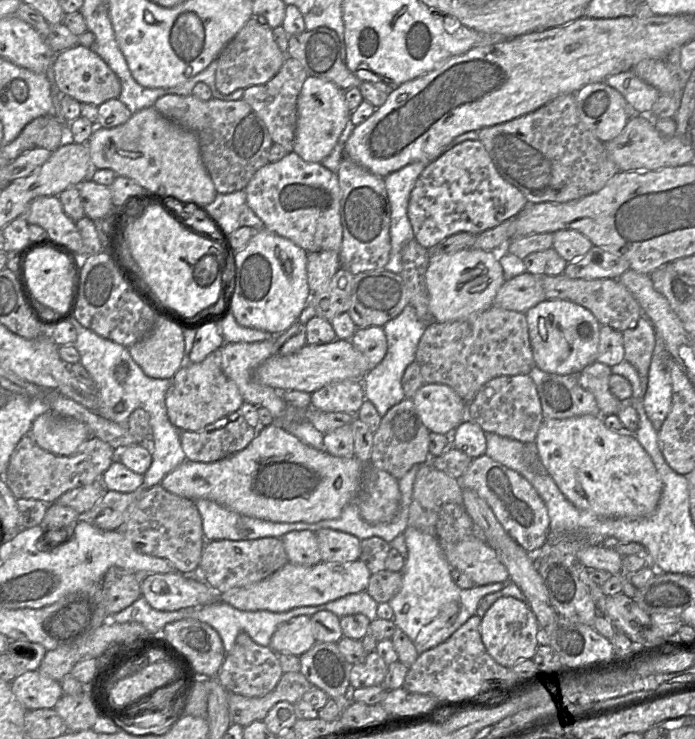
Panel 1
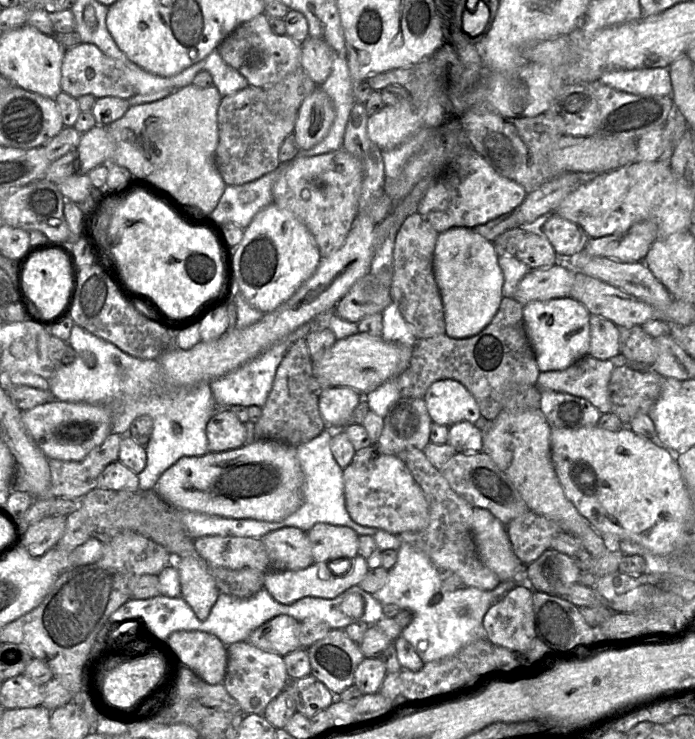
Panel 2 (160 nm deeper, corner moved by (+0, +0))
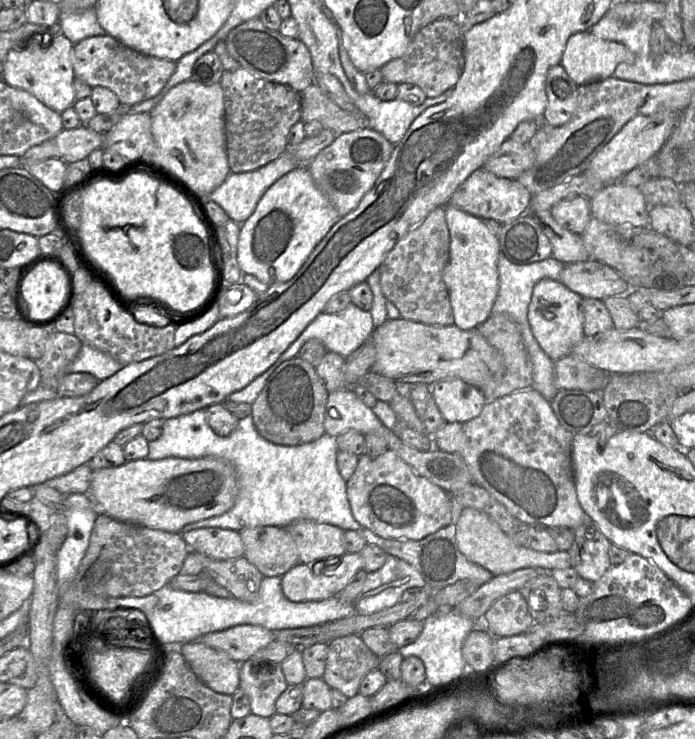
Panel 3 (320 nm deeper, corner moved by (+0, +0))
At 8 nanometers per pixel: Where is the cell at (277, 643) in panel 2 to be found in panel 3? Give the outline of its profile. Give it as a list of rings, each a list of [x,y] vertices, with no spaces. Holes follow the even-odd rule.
[[[237,625],[207,633],[195,641],[226,652],[236,662],[243,662],[273,640],[273,632],[262,626]]]

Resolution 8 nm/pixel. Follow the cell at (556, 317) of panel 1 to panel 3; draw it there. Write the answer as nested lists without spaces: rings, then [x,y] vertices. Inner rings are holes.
[[[545,278],[535,285],[528,307],[528,320],[540,347],[553,361],[571,354],[572,348],[585,337],[583,302],[579,294],[559,280]]]

